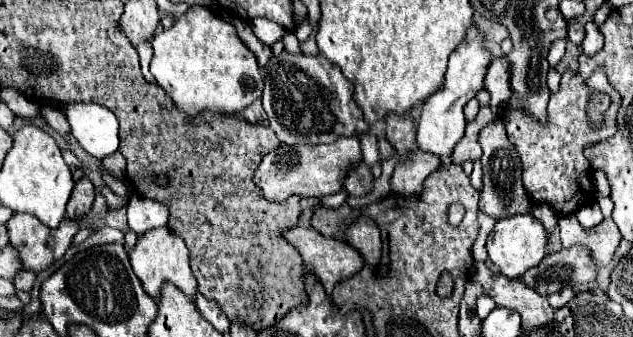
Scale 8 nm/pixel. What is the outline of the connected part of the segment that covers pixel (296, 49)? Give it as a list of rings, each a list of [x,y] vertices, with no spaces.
[[[288,30],[285,33],[285,36],[283,37],[283,43],[285,50],[287,50],[289,53],[294,55],[303,55],[303,52],[300,49],[300,43],[296,38],[294,31]]]

